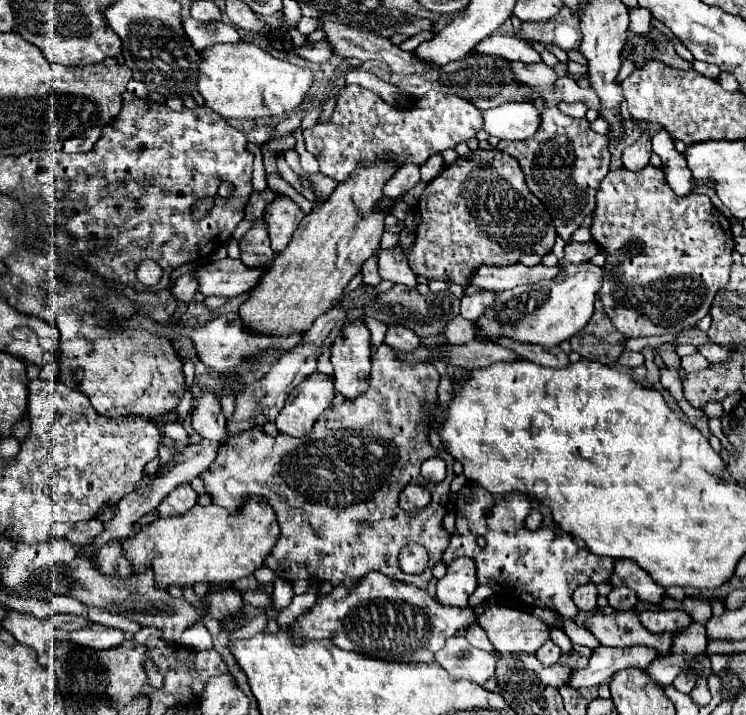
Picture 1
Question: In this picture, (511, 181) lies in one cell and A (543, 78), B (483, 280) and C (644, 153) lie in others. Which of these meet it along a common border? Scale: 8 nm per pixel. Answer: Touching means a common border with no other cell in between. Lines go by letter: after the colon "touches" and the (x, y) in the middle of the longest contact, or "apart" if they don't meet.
A: apart
B: touches (489, 265)
C: apart

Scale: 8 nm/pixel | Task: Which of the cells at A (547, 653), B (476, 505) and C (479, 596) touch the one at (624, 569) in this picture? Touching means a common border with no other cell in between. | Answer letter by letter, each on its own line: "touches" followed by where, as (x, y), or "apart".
A: apart
B: touches (612, 569)
C: apart

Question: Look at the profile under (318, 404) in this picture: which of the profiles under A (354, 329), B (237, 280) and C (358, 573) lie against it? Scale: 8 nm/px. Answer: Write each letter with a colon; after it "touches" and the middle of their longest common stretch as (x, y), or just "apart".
A: touches (333, 384)
B: apart
C: touches (311, 428)

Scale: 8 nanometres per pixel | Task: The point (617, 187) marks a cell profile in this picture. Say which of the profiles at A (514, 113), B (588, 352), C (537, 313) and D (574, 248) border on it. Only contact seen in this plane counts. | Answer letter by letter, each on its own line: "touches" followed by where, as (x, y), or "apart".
A: apart
B: touches (609, 319)
C: touches (602, 282)
D: touches (598, 244)

